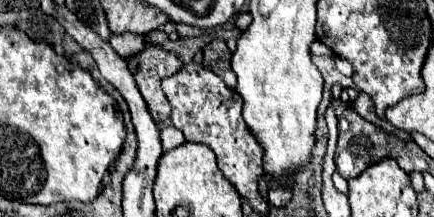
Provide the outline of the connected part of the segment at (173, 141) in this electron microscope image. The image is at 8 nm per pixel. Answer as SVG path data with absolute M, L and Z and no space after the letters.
M166 127L166 129L162 129L160 137L162 137L162 147L164 147L164 151L170 151L170 149L186 143L186 141L184 141L184 135L182 135L176 127Z

